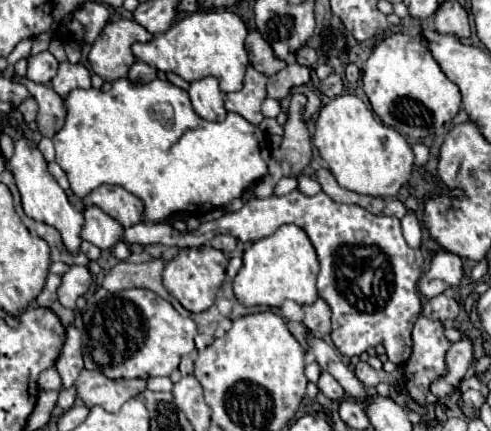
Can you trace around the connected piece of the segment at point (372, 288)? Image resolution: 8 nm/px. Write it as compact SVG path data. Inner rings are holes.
M295 189L281 197L271 195L267 199L249 199L239 211L207 221L197 231L181 233L167 223L145 225L141 221L125 229L123 241L129 245L163 243L167 247L201 247L215 235L233 235L241 243L251 245L273 235L285 223L295 223L305 229L317 251L321 263L317 291L319 297L327 299L333 311L331 339L339 353L353 357L361 355L369 347L383 345L389 361L395 365L405 365L413 349L411 329L421 315L417 281L423 273L425 259L421 249L411 249L405 243L397 217L373 215L359 205L341 205L325 193L307 197Z

